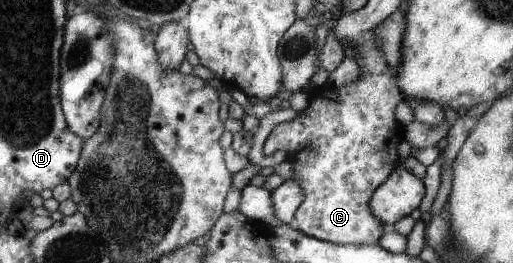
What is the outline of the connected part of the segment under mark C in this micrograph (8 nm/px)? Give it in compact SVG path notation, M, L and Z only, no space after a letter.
M373 30L360 33L352 44L354 59L360 67L360 76L354 82L340 87L320 86L313 88L307 105L301 113L282 125L275 126L263 142L263 153L269 155L275 150L287 150L286 160L294 166L295 180L302 191L304 200L294 211L292 220L287 223L290 228L309 237L329 243L365 243L375 244L380 235L388 229L369 213L367 205L372 191L400 163L397 151L398 142L402 139L403 127L394 117L394 107L402 100L396 76L384 62L381 52L373 44Z

